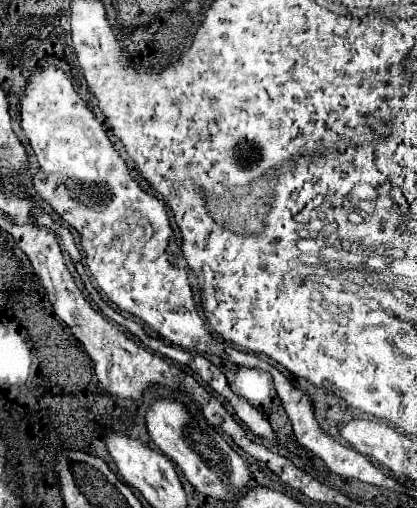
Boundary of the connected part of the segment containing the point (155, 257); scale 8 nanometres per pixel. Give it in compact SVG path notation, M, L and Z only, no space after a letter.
M42 62L30 74L20 96L20 126L36 154L36 168L32 170L32 188L36 196L50 204L68 226L76 228L86 254L88 272L96 282L96 288L104 292L108 300L184 350L216 356L228 354L228 360L238 366L270 372L282 406L292 422L296 440L322 458L330 472L372 486L400 490L400 484L376 468L366 456L324 434L314 418L310 398L294 388L272 364L250 352L228 348L210 334L206 322L196 312L188 270L178 268L168 260L172 228L164 202L146 194L128 174L128 166L112 148L102 124L94 118L86 102L74 90L70 78L56 64Z

